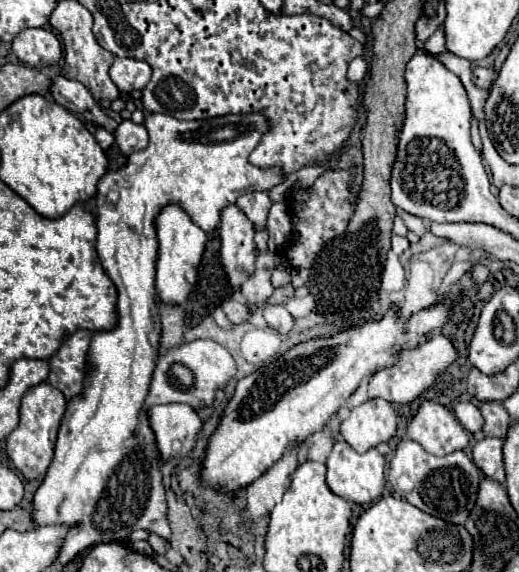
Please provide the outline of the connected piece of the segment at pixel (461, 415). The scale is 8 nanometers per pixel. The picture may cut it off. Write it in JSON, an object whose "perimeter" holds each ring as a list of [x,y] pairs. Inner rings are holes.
{"perimeter":[[[458,403],[454,407],[454,415],[464,425],[464,429],[470,431],[470,433],[480,431],[482,425],[484,425],[482,413],[480,413],[480,409],[478,409],[476,403]]]}

